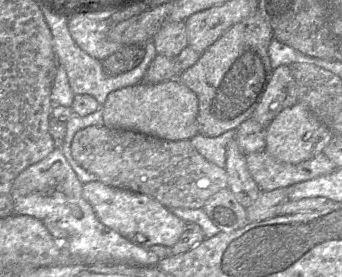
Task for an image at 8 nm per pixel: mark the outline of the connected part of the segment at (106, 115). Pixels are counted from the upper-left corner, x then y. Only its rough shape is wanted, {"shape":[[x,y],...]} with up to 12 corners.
{"shape":[[179,80],[108,94],[103,126],[169,141],[198,134]]}

